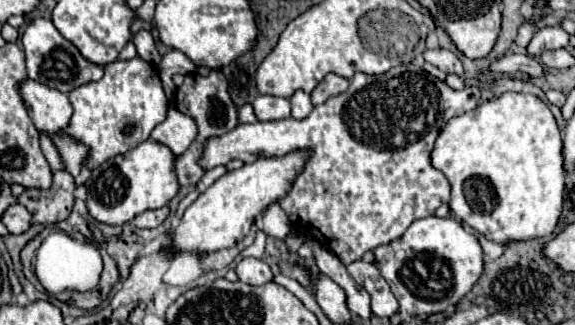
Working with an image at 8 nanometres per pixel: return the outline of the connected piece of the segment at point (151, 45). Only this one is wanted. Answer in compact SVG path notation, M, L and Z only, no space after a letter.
M139 31L133 37L133 43L135 43L139 55L159 55L159 51L155 47L155 41L153 41L153 37L151 37L149 31Z

